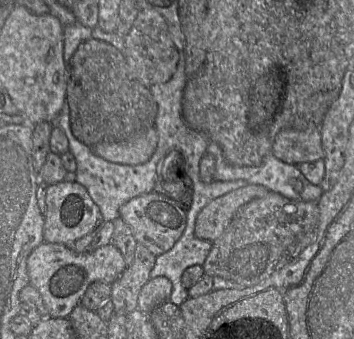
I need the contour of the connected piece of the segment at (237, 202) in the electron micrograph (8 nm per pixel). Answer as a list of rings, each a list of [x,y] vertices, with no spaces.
[[[247,184],[209,202],[198,214],[195,236],[215,242],[229,226],[238,210],[255,198],[263,197],[270,190],[259,184]]]

